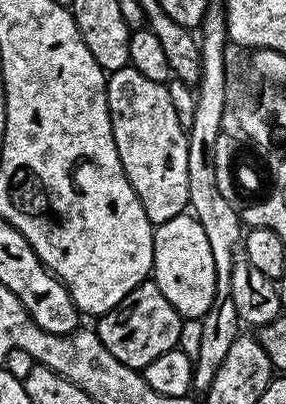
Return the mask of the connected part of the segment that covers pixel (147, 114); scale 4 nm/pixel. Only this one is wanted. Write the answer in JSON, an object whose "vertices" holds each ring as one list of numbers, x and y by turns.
{"vertices":[[132,65,113,71,106,79,106,99,108,112,112,120,112,136,116,140,116,152,120,156,120,164,126,173,128,184,136,192,140,204,144,208,144,216,148,216,150,225,157,228,168,220,187,213,188,200,188,137,187,127,180,124,176,117,176,108,172,108,172,96,169,85,165,82,148,80,136,72]]}

